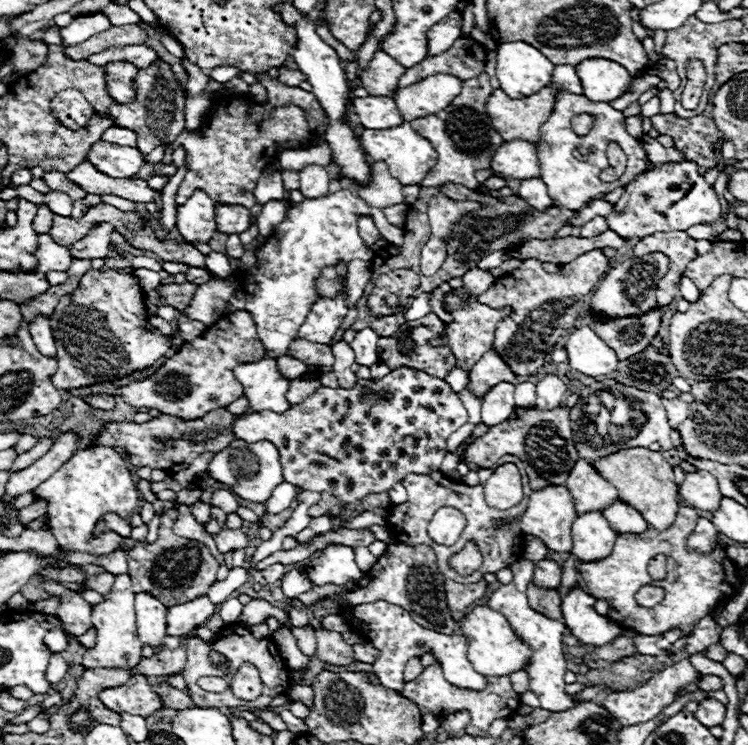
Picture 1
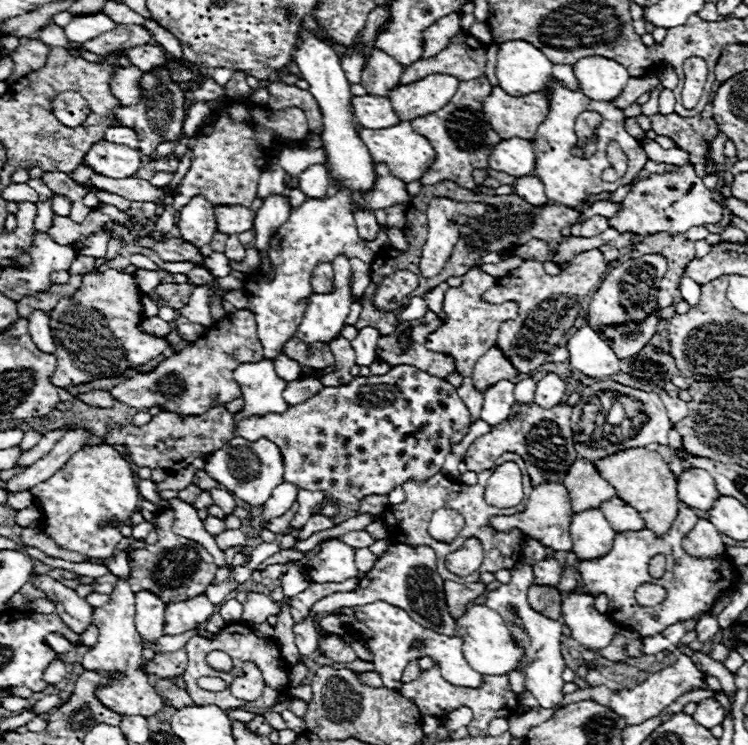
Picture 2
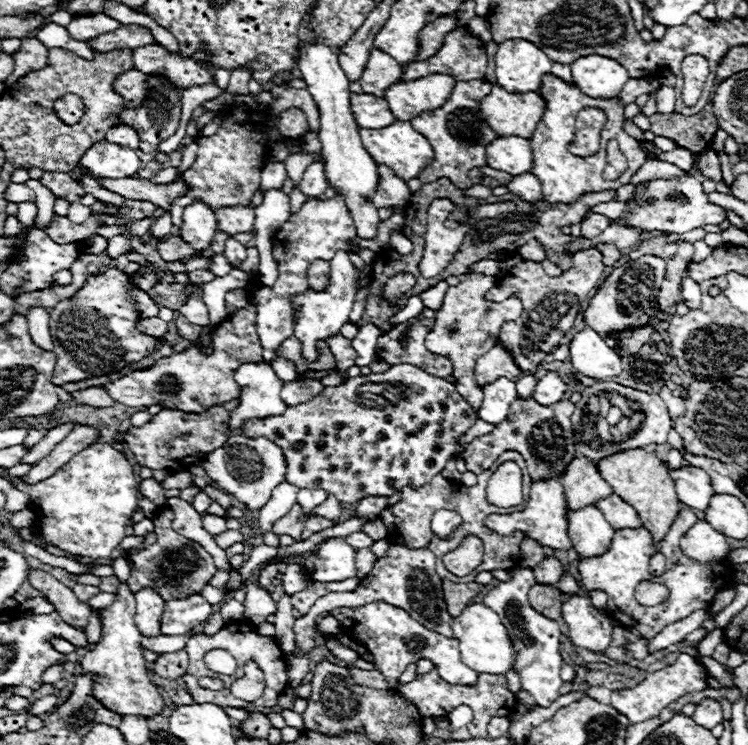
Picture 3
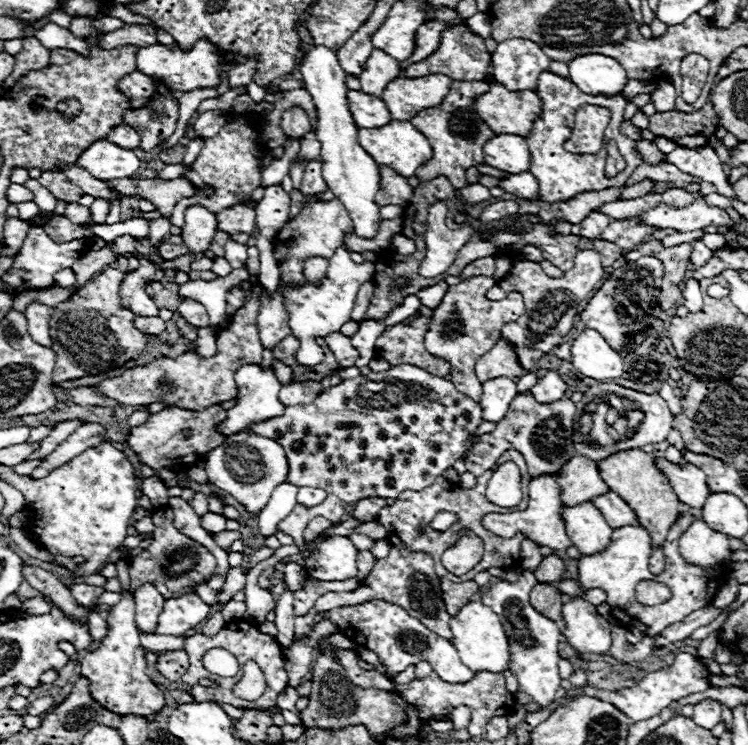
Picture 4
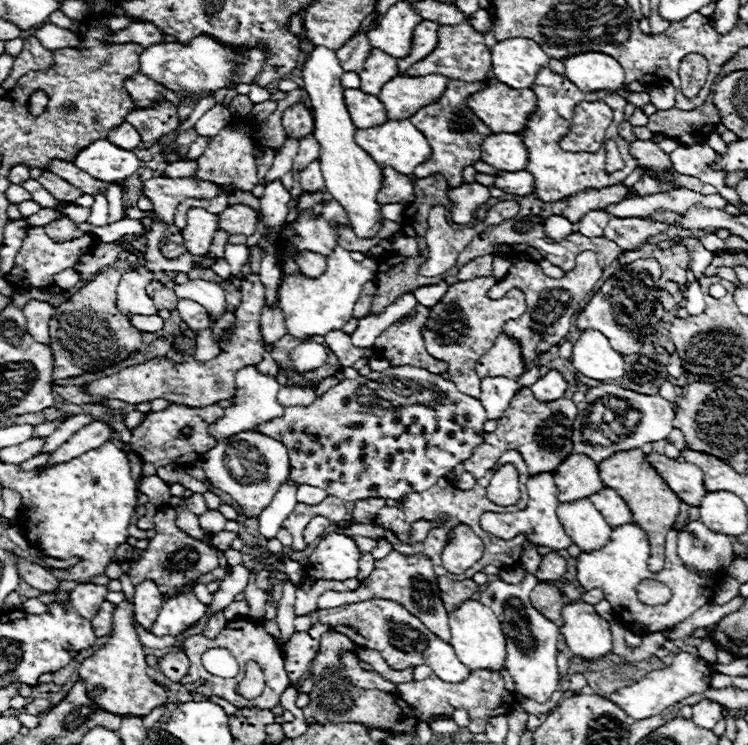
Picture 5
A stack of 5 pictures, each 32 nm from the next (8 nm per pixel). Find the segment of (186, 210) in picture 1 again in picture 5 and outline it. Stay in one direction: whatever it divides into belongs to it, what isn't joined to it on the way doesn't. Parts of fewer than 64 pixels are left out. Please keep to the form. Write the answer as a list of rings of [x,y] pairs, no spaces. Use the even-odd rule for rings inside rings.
[[[192,208],[188,212],[188,224],[182,228],[184,246],[192,256],[206,256],[212,244],[212,236],[218,228],[218,216],[204,208]]]

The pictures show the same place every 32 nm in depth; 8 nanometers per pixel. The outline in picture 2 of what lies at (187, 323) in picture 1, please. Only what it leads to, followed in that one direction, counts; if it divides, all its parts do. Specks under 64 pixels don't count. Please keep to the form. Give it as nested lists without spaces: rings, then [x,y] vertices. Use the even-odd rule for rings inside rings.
[[[180,316],[180,318],[176,320],[176,326],[178,326],[178,334],[180,334],[184,340],[188,340],[188,342],[198,340],[198,338],[202,336],[202,332],[204,332],[204,326],[202,326],[202,324],[192,324],[192,322],[188,322],[184,316]]]

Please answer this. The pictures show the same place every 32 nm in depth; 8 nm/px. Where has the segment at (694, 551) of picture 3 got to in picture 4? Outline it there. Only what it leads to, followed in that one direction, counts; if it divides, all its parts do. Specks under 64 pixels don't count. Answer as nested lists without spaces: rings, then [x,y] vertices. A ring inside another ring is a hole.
[[[694,520],[688,530],[678,540],[678,550],[688,564],[700,568],[714,568],[722,564],[730,564],[732,548],[728,536],[720,536],[720,532],[712,532],[702,520]]]

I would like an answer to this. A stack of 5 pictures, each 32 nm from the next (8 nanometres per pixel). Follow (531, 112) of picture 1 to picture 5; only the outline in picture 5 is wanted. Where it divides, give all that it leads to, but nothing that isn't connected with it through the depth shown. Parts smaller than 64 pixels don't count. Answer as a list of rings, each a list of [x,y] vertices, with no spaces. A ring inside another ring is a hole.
[[[492,84],[466,98],[466,106],[492,132],[522,132],[526,120],[536,106],[536,96],[530,88],[510,88],[506,84]]]

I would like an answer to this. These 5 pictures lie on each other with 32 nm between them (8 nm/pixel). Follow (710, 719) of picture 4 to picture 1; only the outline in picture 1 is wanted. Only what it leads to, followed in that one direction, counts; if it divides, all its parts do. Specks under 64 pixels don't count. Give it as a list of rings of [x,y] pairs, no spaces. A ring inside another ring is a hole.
[[[706,698],[698,704],[698,710],[694,712],[696,720],[700,720],[700,724],[704,724],[706,728],[712,726],[720,726],[724,722],[726,716],[726,706],[714,698]]]

